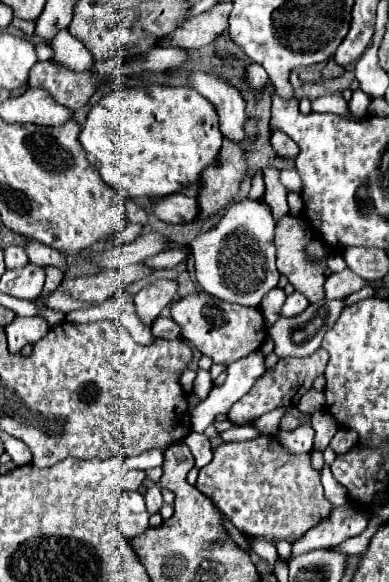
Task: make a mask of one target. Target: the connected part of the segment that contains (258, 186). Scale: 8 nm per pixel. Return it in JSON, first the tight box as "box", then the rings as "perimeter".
{"box":[249,173,265,201],"perimeter":[[[257,173],[253,179],[253,187],[249,191],[249,197],[253,201],[261,201],[265,197],[265,183],[263,183],[263,173]]]}

